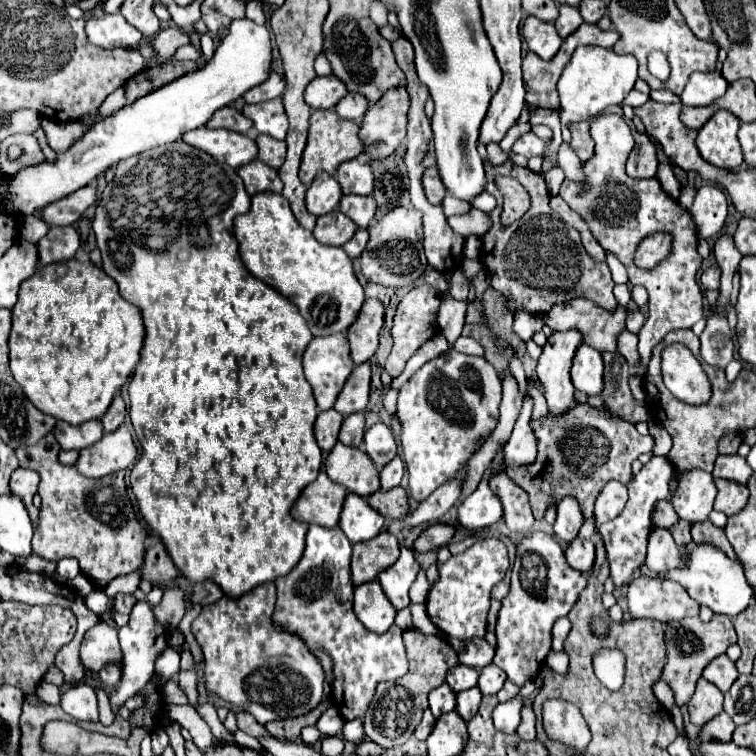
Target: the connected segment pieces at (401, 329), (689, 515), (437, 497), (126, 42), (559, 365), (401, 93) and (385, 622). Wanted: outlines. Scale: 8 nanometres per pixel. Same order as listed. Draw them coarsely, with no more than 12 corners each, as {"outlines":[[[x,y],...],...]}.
{"outlines":[[[412,288],[394,316],[394,346],[384,370],[396,378],[438,332],[440,298]],[[680,470],[670,498],[686,522],[706,520],[717,495],[712,474]],[[464,468],[402,520],[408,526],[442,518],[458,502]],[[122,14],[86,20],[86,34],[100,48],[136,48],[142,34]],[[576,330],[554,332],[538,360],[550,414],[566,414],[576,400],[570,366]],[[408,90],[370,104],[360,138],[382,160],[404,142]],[[378,580],[354,588],[354,614],[384,634],[396,610]]]}

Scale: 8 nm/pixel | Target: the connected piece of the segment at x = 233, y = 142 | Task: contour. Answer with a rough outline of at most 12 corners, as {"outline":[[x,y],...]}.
{"outline":[[190,130],[182,140],[220,164],[258,156],[256,140],[230,130]]}

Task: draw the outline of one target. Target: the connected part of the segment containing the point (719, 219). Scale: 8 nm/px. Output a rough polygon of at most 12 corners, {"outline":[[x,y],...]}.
{"outline":[[698,186],[689,212],[698,237],[723,229],[727,198],[718,186]]}

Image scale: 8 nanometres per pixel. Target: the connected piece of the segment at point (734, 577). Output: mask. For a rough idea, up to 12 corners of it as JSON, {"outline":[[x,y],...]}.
{"outline":[[688,544],[686,566],[638,572],[680,582],[698,604],[738,616],[754,596],[742,564]]}

